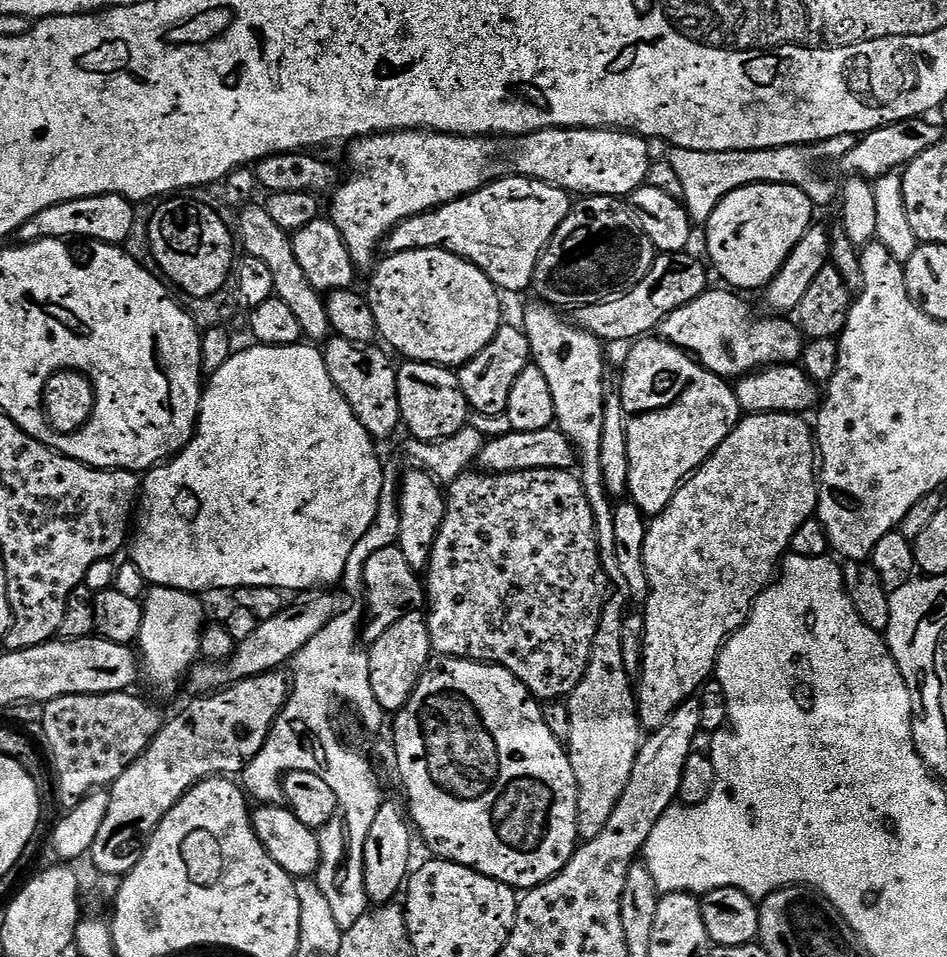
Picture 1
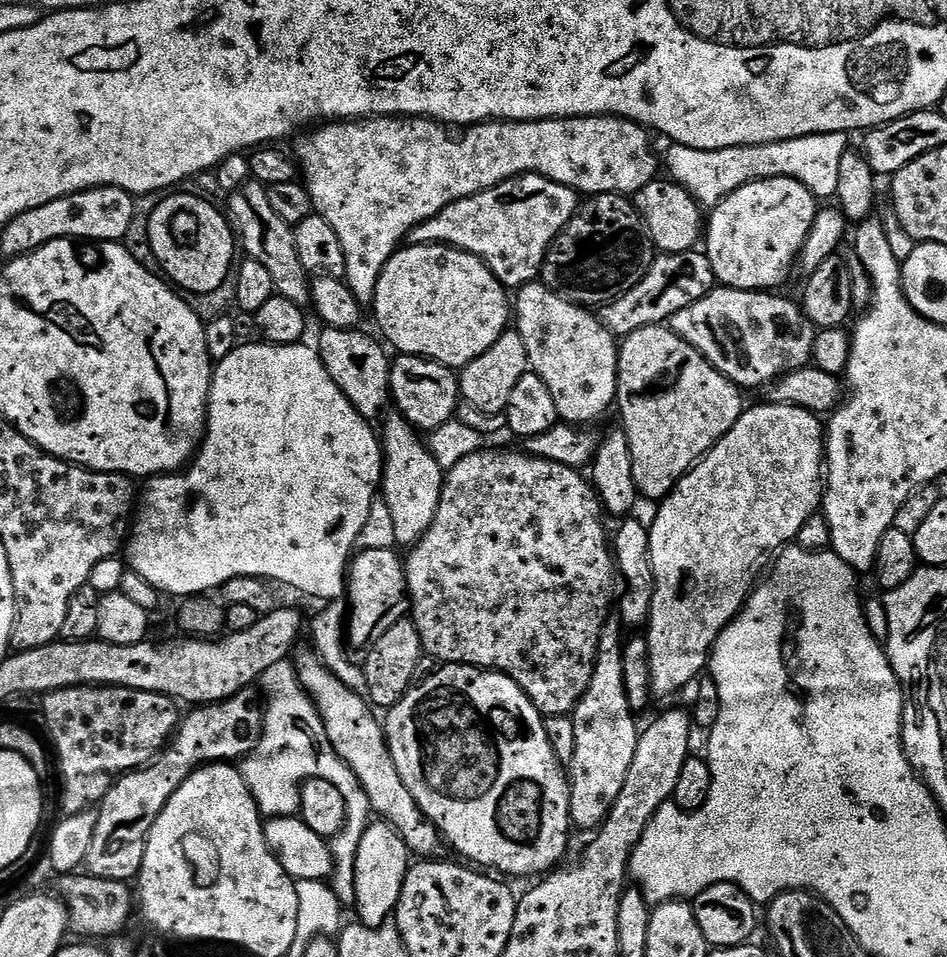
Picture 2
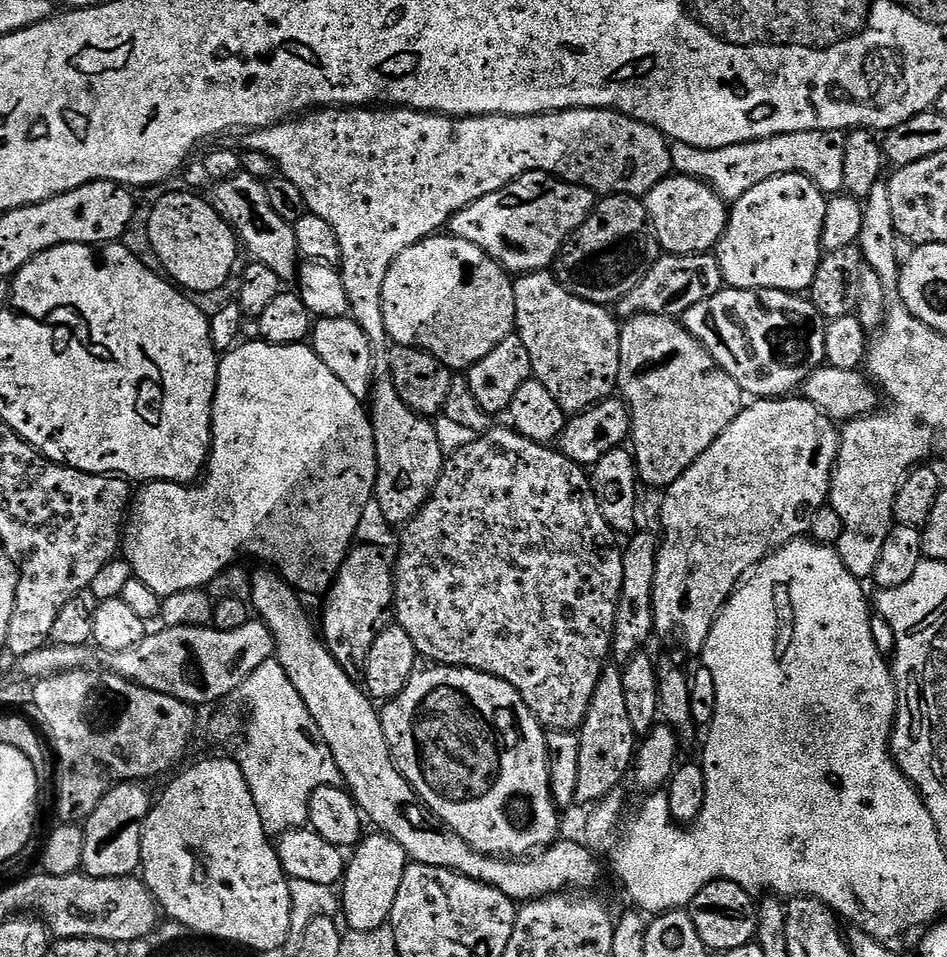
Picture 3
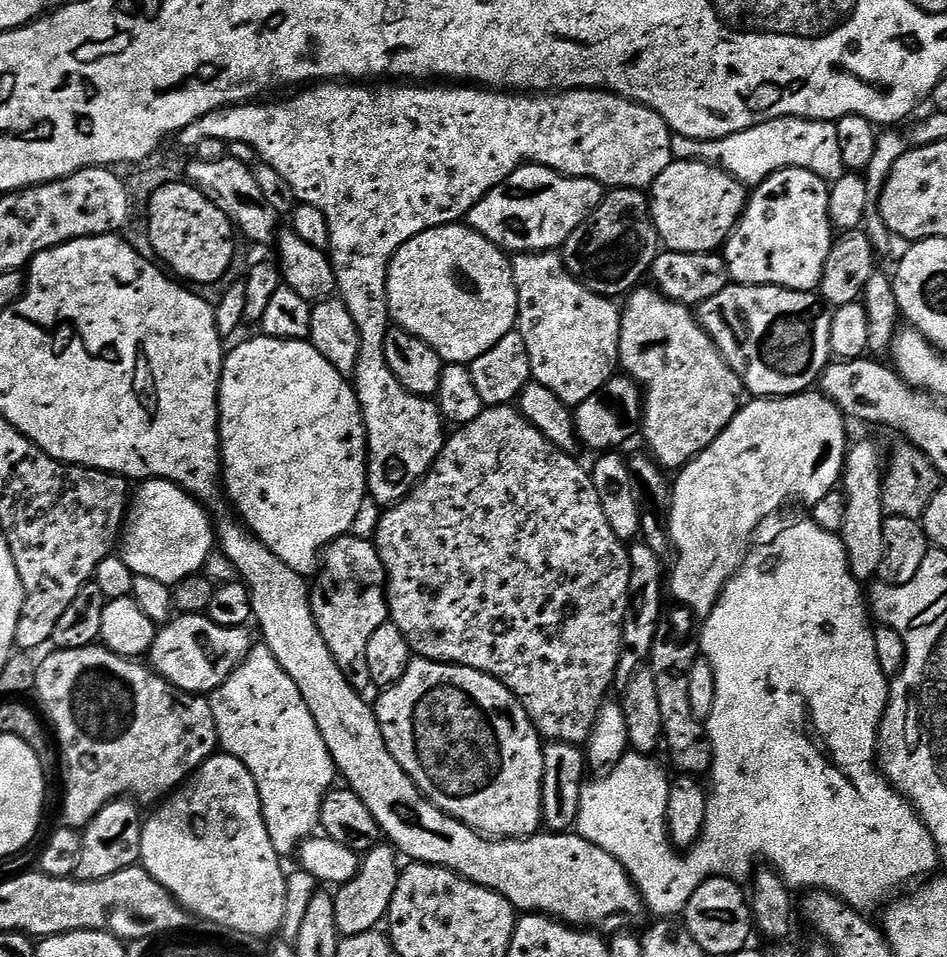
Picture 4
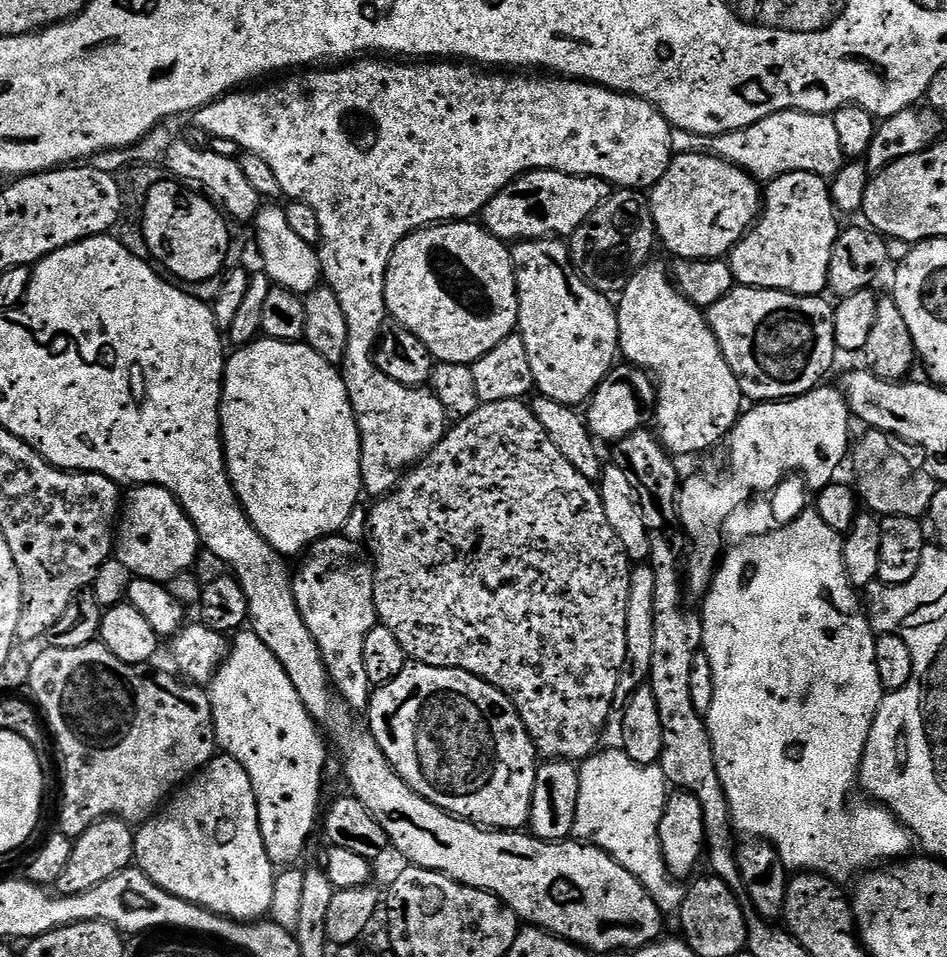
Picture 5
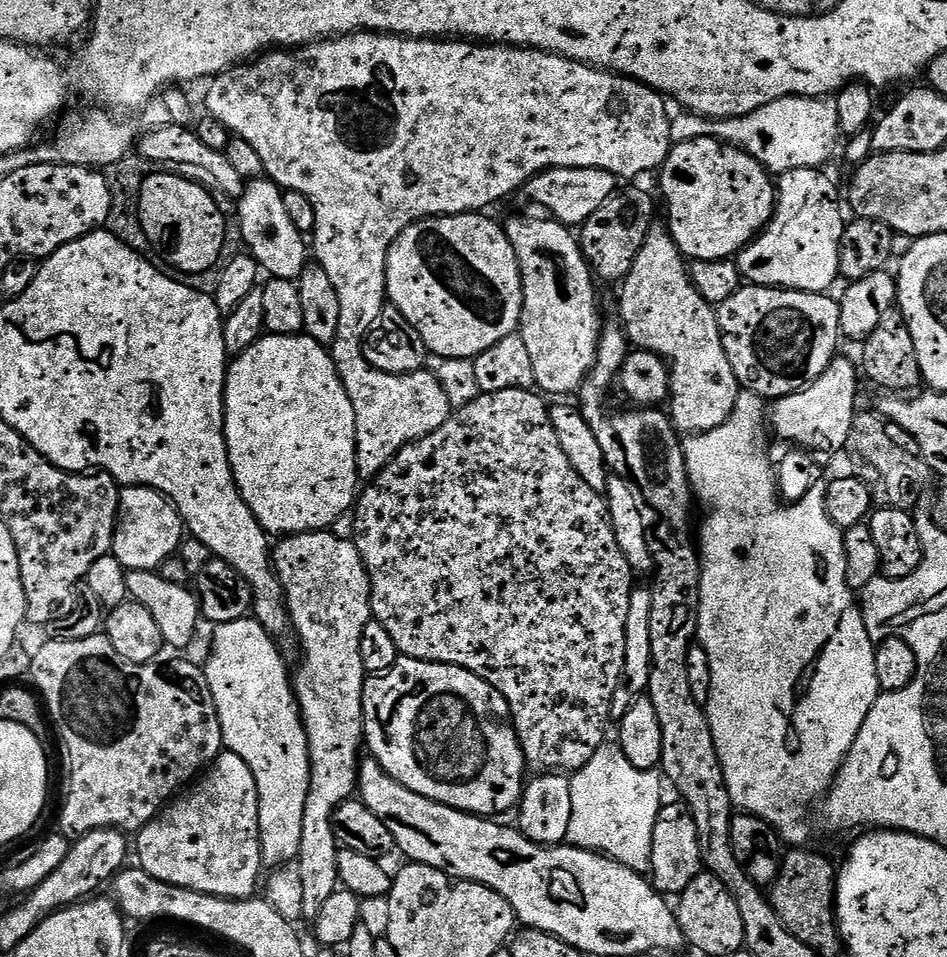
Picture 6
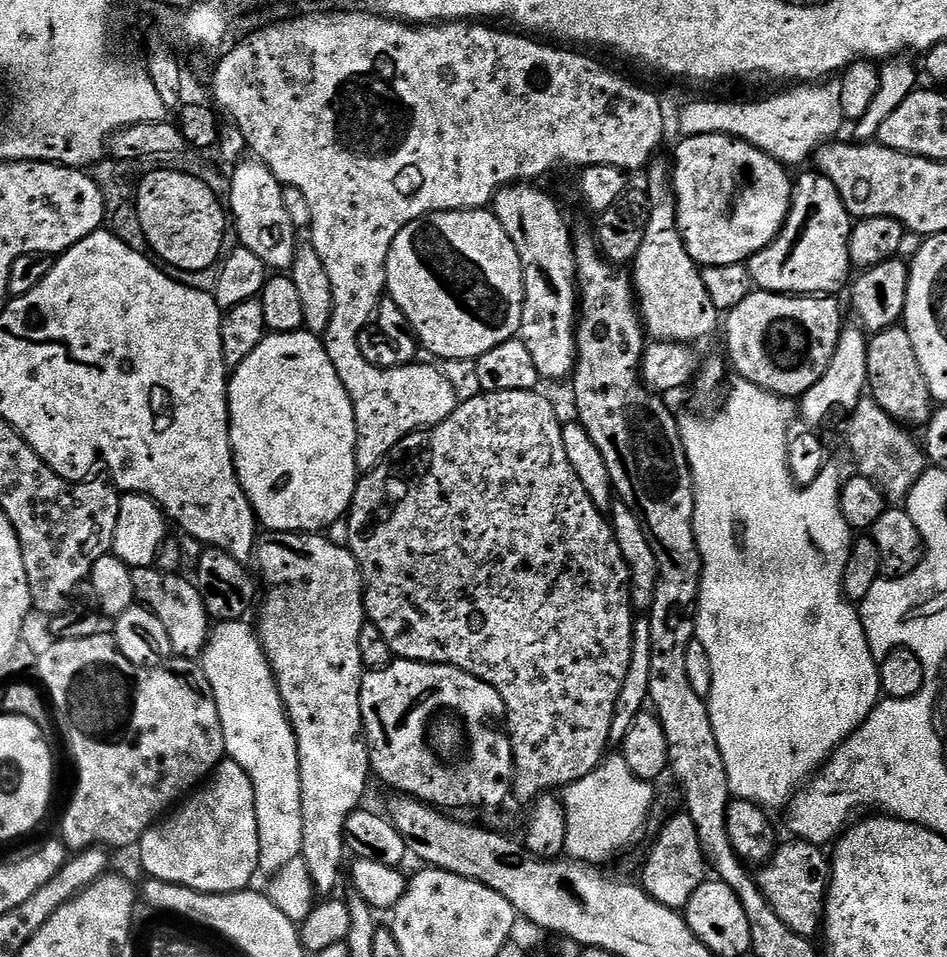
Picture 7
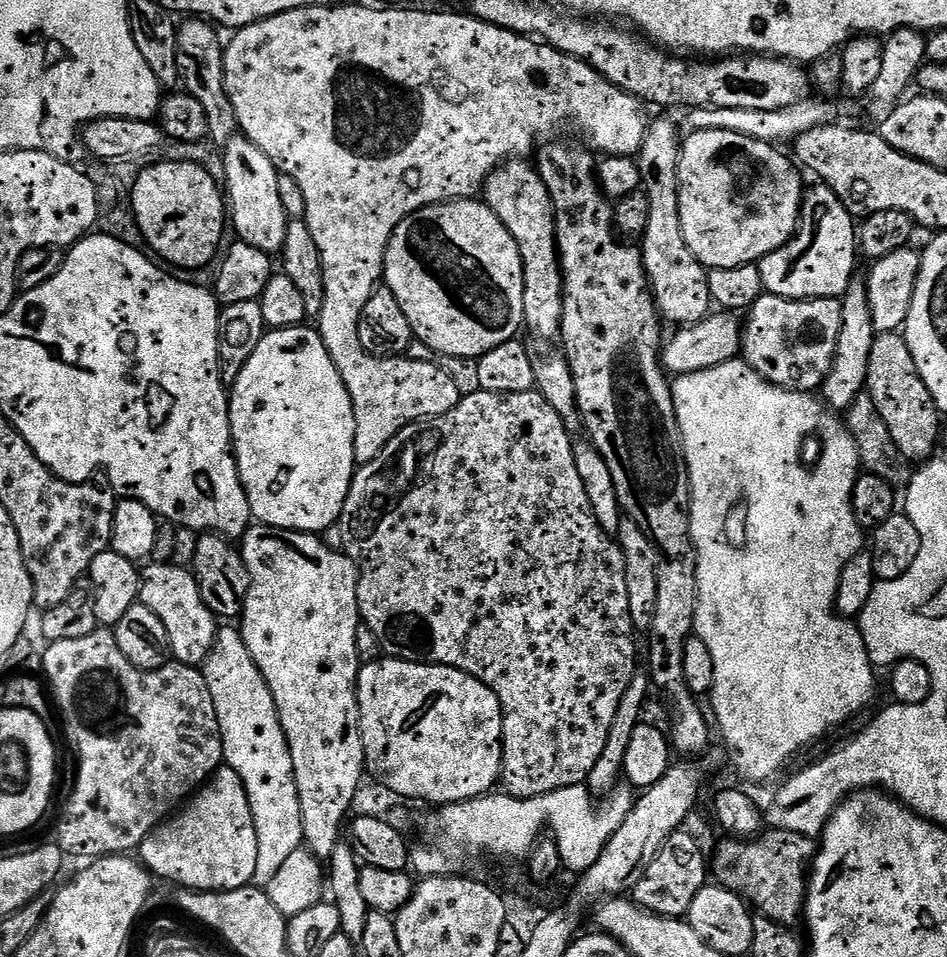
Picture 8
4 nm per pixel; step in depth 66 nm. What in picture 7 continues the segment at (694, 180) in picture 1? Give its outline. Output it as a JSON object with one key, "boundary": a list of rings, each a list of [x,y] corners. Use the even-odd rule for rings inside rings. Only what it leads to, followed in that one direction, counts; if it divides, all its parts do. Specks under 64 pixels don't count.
{"boundary":[[[832,78],[827,82],[804,82],[792,86],[789,92],[780,92],[777,96],[768,96],[765,100],[756,100],[753,104],[731,104],[728,100],[692,100],[680,112],[680,133],[685,136],[705,136],[718,134],[732,136],[736,140],[744,140],[750,146],[765,152],[780,164],[804,164],[813,159],[825,144],[835,141],[840,127],[846,124],[842,114],[842,86],[839,79]]]}

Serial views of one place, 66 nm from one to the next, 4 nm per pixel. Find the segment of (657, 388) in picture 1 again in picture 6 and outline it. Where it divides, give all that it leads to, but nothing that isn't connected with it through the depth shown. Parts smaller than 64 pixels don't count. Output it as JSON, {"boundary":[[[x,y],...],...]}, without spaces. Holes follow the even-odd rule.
{"boundary":[[[653,223],[621,288],[619,323],[629,341],[670,365],[670,419],[677,432],[701,434],[722,426],[742,389],[722,346],[717,309],[698,294],[686,257],[663,223]]]}

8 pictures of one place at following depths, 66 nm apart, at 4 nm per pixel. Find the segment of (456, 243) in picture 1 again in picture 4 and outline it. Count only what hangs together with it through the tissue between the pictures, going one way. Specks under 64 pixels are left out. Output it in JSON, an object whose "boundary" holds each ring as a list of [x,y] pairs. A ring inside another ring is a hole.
{"boundary":[[[523,164],[468,211],[466,223],[509,254],[550,252],[563,246],[570,234],[598,210],[605,195],[604,185],[597,180],[563,176],[541,164]]]}

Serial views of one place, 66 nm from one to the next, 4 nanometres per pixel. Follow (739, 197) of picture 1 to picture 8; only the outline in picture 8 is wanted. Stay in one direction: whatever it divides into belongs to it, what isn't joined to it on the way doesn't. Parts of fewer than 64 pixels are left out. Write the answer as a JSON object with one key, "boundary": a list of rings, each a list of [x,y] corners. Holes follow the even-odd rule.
{"boundary":[[[816,186],[820,188],[809,187],[804,197],[804,203],[800,205],[800,222],[796,230],[795,236],[792,236],[778,250],[774,250],[770,254],[766,254],[760,261],[760,273],[762,274],[762,282],[764,283],[764,291],[769,296],[781,296],[787,300],[834,300],[843,297],[844,291],[850,286],[850,282],[857,275],[856,260],[858,261],[858,224],[851,212],[846,210],[846,206],[842,206],[842,202],[834,194],[834,190],[830,190],[826,186]]]}

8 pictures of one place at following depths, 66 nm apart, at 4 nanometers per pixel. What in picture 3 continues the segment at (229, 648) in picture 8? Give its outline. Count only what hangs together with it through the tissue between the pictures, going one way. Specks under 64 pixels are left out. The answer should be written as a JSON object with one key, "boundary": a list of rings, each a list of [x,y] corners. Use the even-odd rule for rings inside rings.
{"boundary":[[[276,659],[262,662],[244,685],[238,689],[238,696],[244,699],[248,707],[248,737],[240,748],[238,763],[246,782],[254,794],[254,802],[262,818],[263,829],[269,837],[278,838],[294,829],[305,827],[308,821],[309,802],[316,789],[326,784],[341,785],[341,771],[330,754],[330,746],[321,738],[314,718],[310,718],[310,710],[306,710],[306,702],[302,702],[298,690],[294,690],[294,682],[286,678],[286,670]]]}

